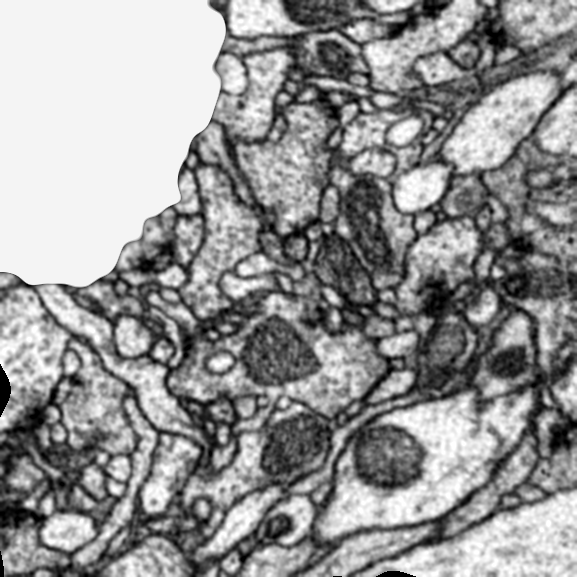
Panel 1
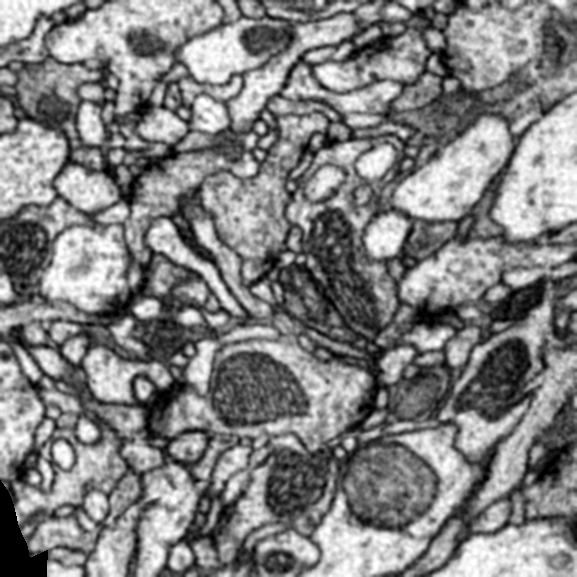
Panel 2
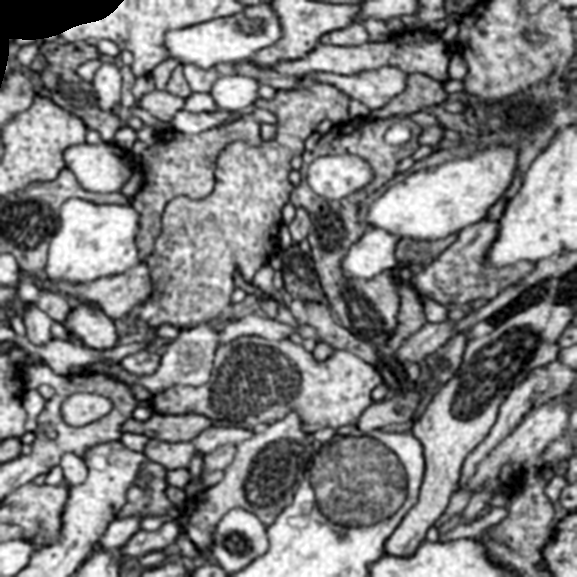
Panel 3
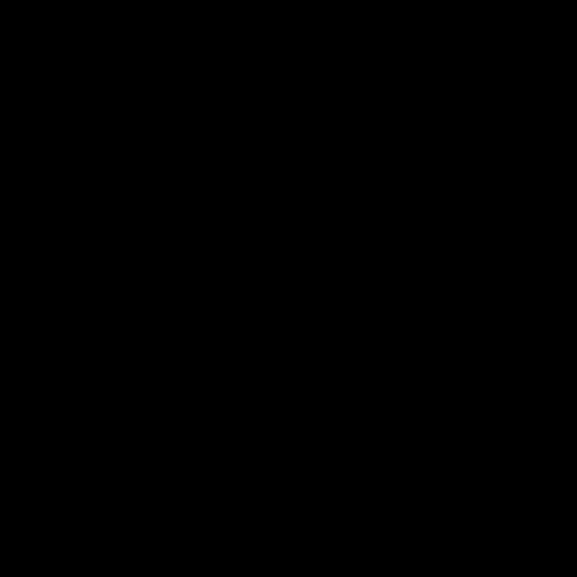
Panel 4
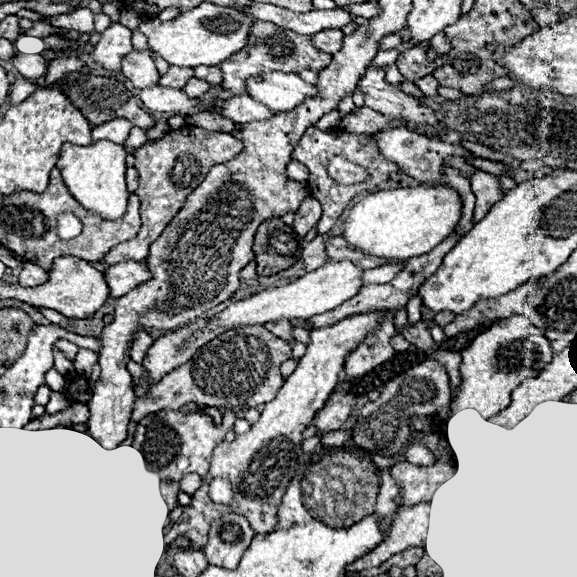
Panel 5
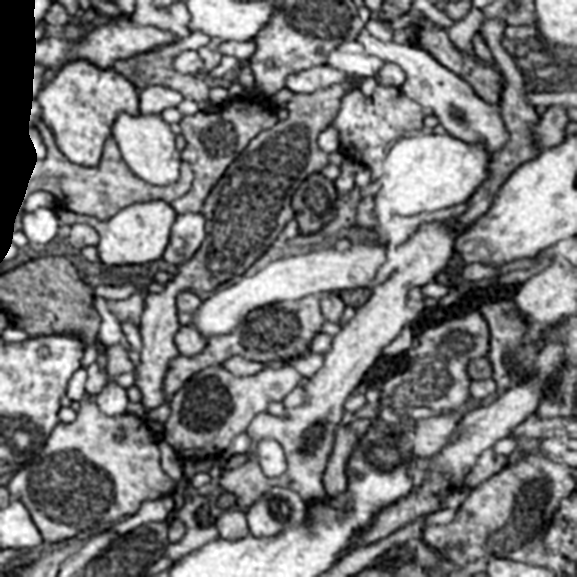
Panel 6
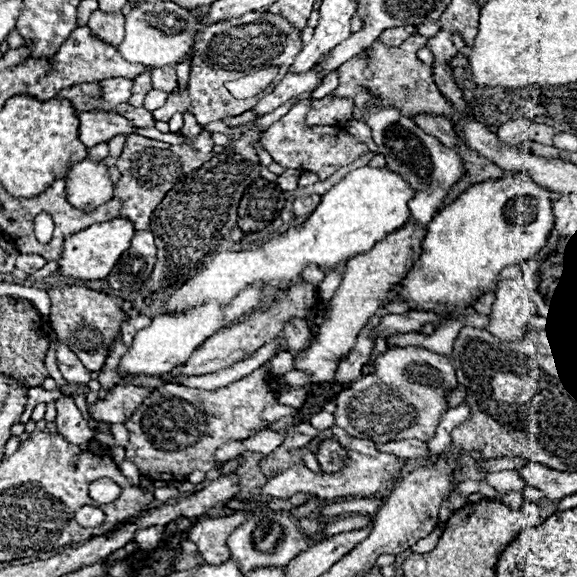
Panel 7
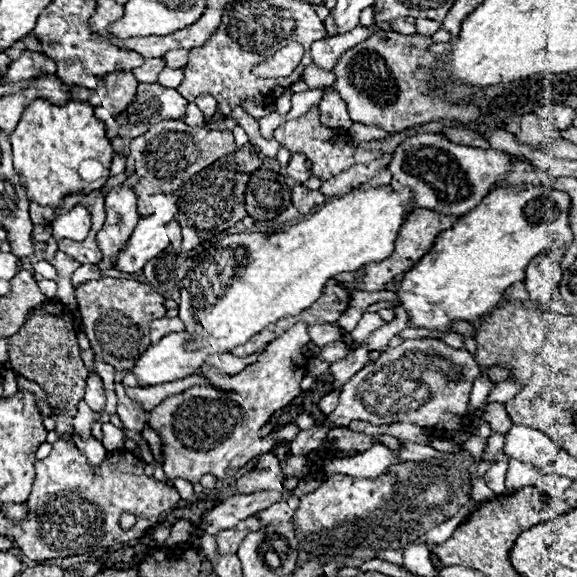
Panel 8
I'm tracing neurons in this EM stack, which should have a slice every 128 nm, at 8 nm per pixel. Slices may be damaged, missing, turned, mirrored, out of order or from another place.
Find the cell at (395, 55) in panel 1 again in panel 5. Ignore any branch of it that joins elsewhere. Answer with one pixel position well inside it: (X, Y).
(270, 47)

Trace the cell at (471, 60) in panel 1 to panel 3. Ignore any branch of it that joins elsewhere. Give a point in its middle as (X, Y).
(420, 91)

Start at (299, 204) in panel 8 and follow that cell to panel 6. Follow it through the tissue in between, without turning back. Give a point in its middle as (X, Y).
(366, 207)

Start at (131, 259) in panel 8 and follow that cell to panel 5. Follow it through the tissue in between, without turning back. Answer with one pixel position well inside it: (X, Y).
(77, 289)

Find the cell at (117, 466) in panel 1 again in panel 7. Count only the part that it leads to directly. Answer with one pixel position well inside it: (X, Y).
(74, 428)

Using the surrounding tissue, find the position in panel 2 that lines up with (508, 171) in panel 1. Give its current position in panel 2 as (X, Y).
(485, 206)

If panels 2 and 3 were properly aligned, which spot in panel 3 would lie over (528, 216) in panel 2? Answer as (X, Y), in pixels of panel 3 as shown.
(544, 226)

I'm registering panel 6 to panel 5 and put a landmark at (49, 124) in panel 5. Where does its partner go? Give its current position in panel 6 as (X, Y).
(97, 86)

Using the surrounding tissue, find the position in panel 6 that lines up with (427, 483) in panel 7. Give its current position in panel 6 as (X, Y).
(458, 451)

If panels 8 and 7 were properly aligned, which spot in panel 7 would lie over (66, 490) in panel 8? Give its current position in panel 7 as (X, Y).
(23, 488)

